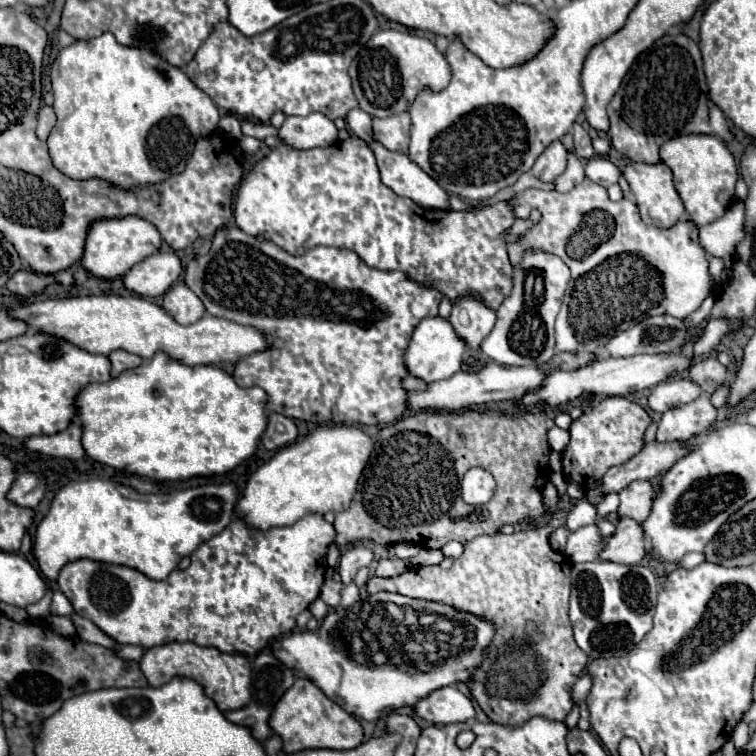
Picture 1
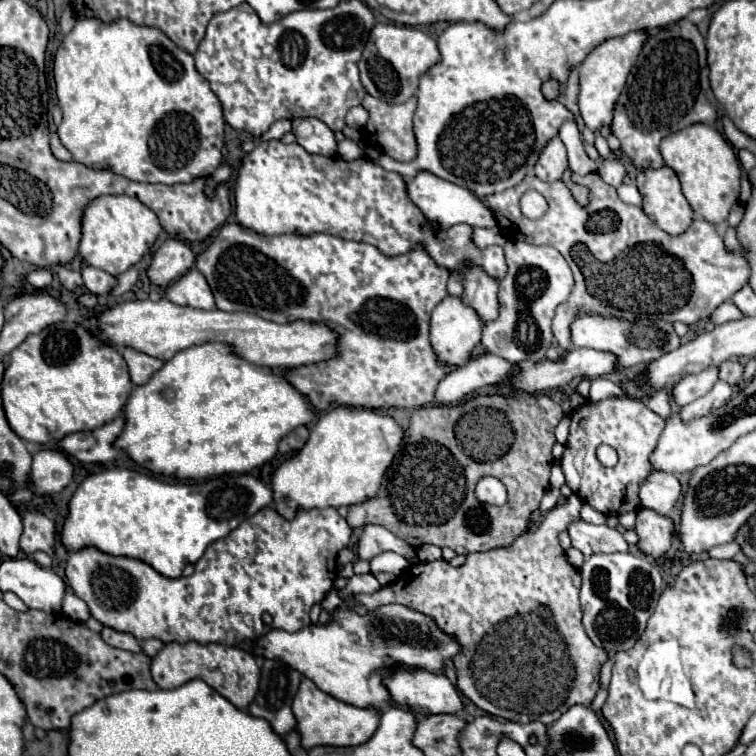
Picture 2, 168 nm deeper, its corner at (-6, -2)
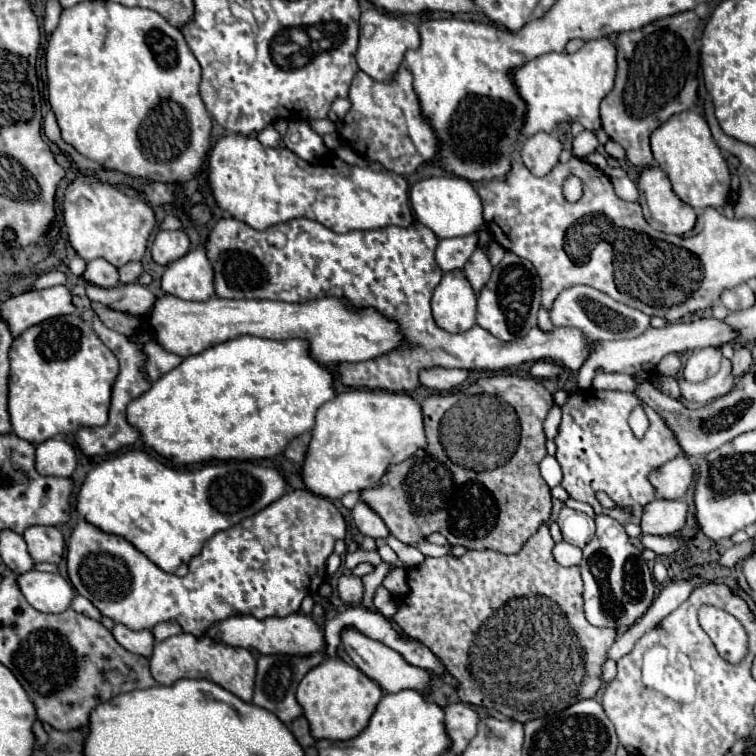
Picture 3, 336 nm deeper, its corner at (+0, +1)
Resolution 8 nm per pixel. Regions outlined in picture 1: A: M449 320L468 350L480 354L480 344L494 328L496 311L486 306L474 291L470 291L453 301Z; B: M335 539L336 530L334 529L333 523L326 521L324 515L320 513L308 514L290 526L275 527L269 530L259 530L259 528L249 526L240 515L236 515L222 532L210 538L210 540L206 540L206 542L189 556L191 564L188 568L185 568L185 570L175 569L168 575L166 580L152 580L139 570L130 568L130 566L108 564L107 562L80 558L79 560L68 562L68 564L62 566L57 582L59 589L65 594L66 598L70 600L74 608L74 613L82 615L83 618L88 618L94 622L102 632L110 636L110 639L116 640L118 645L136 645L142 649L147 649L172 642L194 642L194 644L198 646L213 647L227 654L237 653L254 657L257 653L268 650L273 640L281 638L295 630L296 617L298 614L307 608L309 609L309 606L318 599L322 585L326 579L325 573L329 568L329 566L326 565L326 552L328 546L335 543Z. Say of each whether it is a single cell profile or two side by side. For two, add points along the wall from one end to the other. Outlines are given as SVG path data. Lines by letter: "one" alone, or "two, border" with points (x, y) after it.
A: one
B: one

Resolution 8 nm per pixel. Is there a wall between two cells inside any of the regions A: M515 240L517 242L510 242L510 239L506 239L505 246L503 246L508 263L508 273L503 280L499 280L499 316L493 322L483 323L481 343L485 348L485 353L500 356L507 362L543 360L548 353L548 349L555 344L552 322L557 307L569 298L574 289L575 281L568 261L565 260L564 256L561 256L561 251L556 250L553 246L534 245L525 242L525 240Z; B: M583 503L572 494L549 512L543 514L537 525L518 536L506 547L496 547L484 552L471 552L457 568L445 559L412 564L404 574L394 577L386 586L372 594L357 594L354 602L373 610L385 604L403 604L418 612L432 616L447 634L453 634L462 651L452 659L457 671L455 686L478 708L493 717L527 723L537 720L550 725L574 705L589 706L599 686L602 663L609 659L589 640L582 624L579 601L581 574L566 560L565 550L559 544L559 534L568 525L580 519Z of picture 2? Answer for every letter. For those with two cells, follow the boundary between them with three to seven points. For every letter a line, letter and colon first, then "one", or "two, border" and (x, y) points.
A: one
B: one

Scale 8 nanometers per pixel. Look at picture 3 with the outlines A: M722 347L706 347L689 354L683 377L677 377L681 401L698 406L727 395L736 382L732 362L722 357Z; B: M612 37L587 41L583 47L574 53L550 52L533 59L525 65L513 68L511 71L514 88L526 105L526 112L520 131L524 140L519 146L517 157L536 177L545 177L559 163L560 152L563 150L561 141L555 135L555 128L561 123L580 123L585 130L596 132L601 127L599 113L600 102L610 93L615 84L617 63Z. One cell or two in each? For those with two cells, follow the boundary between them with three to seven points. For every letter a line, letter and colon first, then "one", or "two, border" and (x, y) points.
A: two, border (723, 358), (720, 361), (719, 368), (704, 380), (690, 381), (683, 377)
B: two, border (554, 133), (539, 130), (524, 139)

